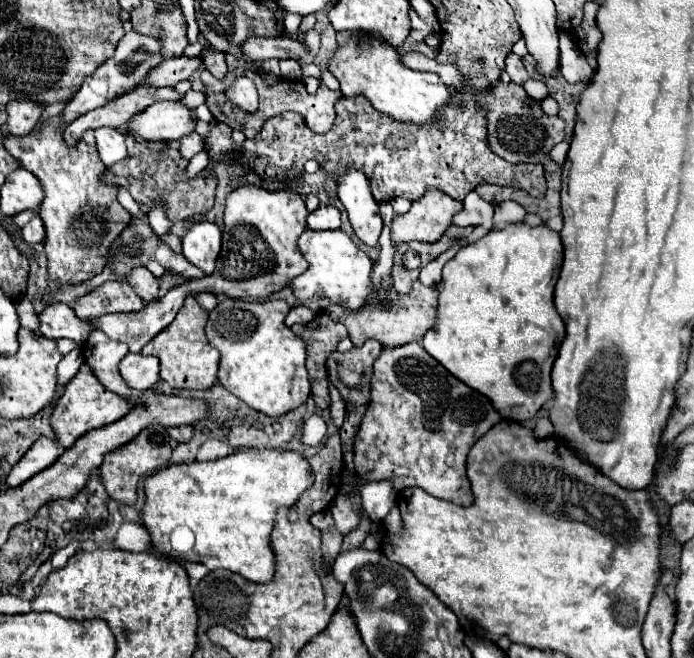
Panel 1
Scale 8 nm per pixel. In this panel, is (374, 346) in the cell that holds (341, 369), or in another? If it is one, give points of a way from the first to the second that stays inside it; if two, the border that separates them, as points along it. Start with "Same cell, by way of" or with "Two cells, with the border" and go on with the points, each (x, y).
Same cell, by way of (366, 348)

